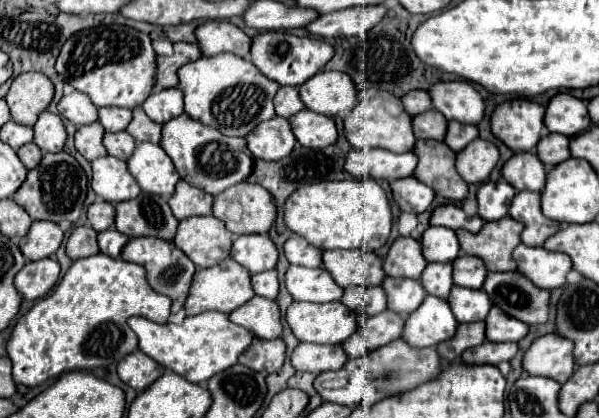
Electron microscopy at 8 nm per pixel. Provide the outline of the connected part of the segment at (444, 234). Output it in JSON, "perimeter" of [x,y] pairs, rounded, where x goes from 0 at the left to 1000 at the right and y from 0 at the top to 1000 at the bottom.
{"perimeter":[[[716,543],[703,572],[706,610],[713,624],[756,629],[770,610],[770,586],[760,553],[746,543]]]}

